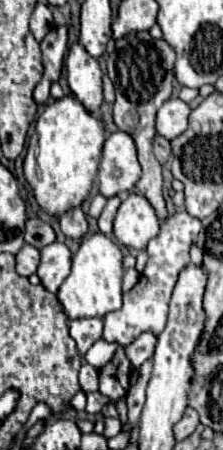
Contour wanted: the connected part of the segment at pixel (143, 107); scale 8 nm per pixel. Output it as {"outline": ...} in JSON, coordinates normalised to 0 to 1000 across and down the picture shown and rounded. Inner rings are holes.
{"outline":[[[605,69],[570,73],[543,87],[516,91],[516,162],[489,162],[498,180],[516,184],[516,233],[507,233],[507,264],[525,282],[561,296],[578,296],[614,322],[623,362],[641,376],[632,398],[614,402],[614,420],[668,442],[668,451],[695,460],[722,491],[749,487],[740,447],[722,438],[731,393],[722,393],[722,367],[686,344],[686,309],[704,300],[695,287],[695,256],[713,238],[767,216],[776,202],[776,149],[785,149],[785,109],[740,87],[686,87],[668,69]]]}

